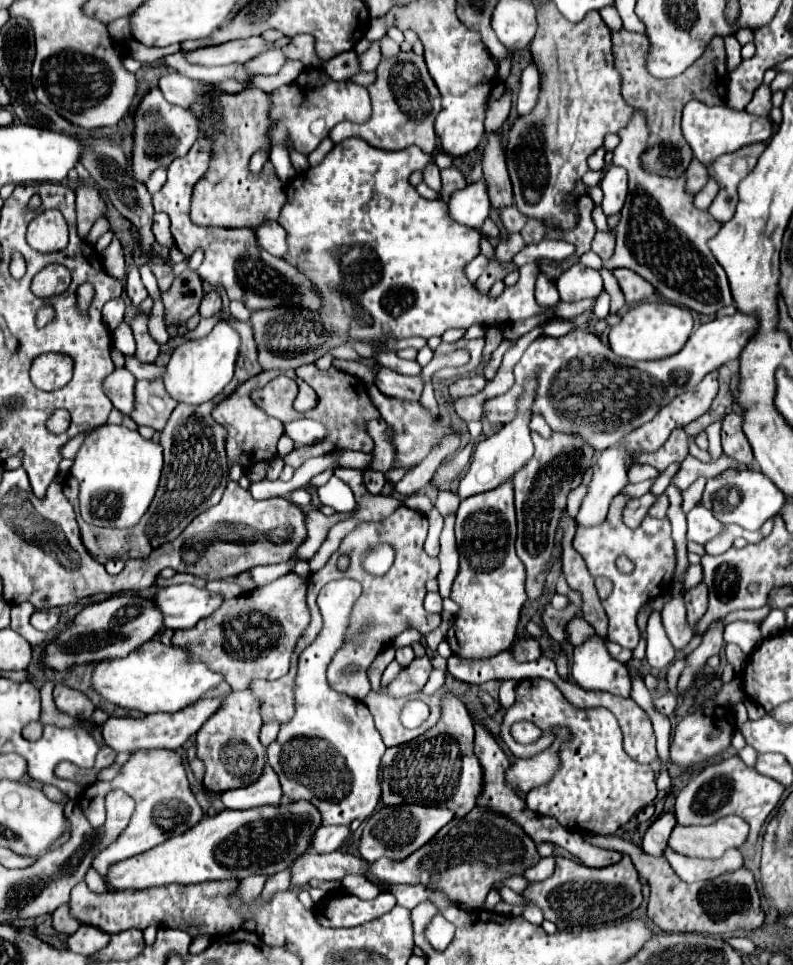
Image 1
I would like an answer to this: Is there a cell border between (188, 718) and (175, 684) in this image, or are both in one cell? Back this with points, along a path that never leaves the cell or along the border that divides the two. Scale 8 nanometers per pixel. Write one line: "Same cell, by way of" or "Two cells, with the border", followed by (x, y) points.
Two cells, with the border (141, 716), (160, 712), (178, 713), (183, 709), (191, 708), (193, 705), (198, 704), (198, 702), (202, 700), (202, 698), (206, 697)

